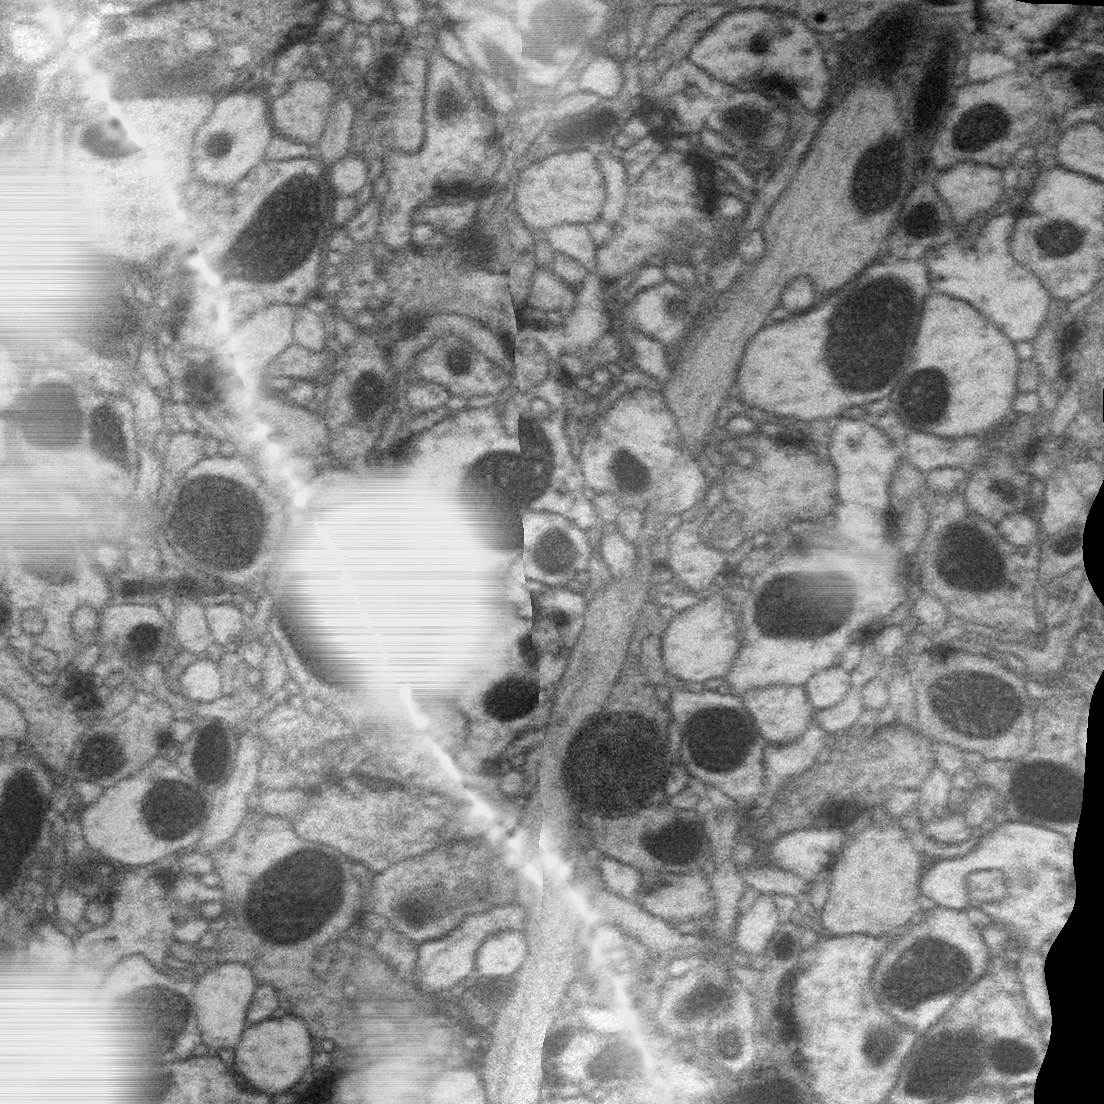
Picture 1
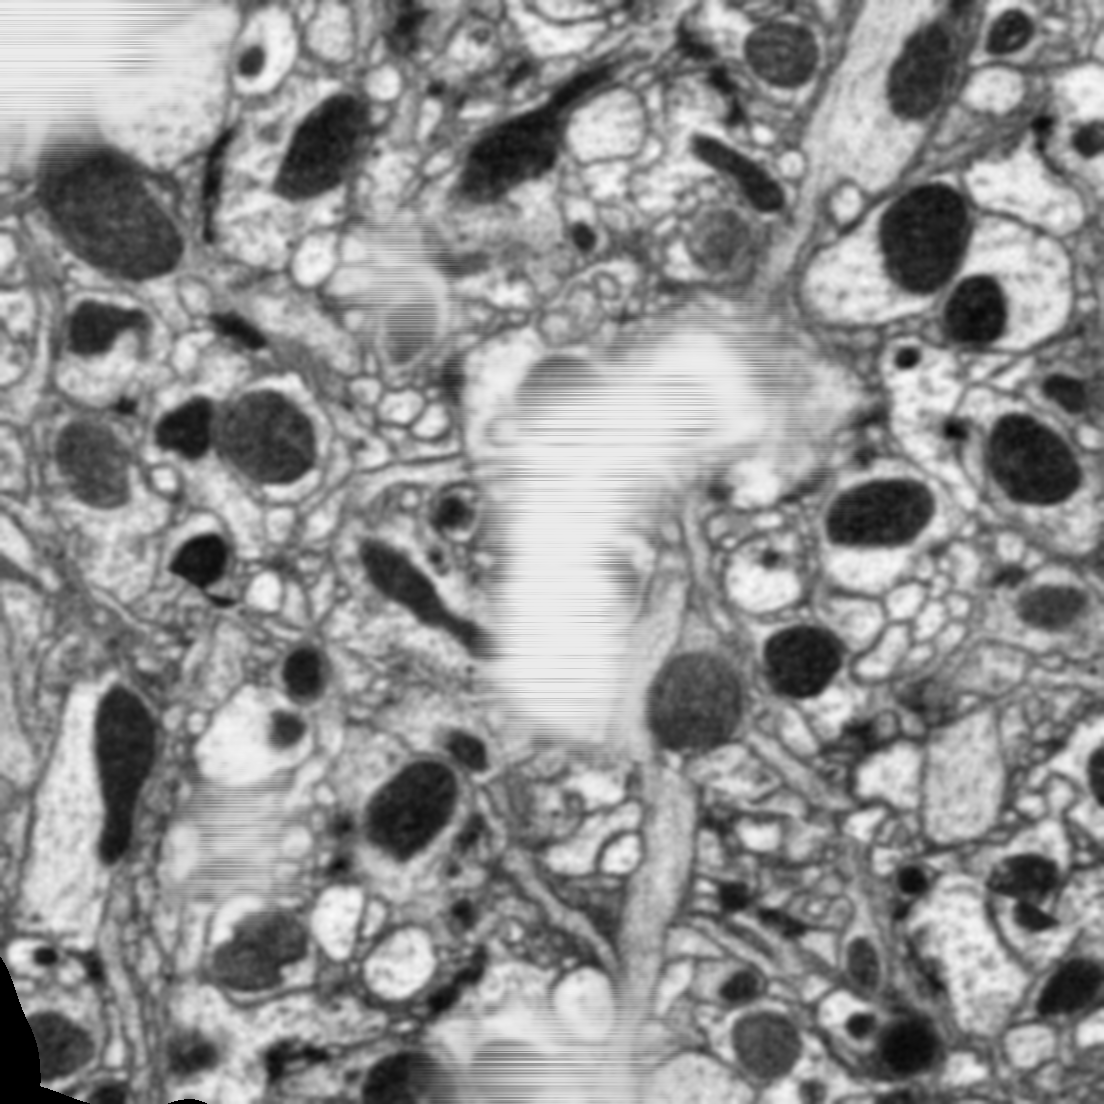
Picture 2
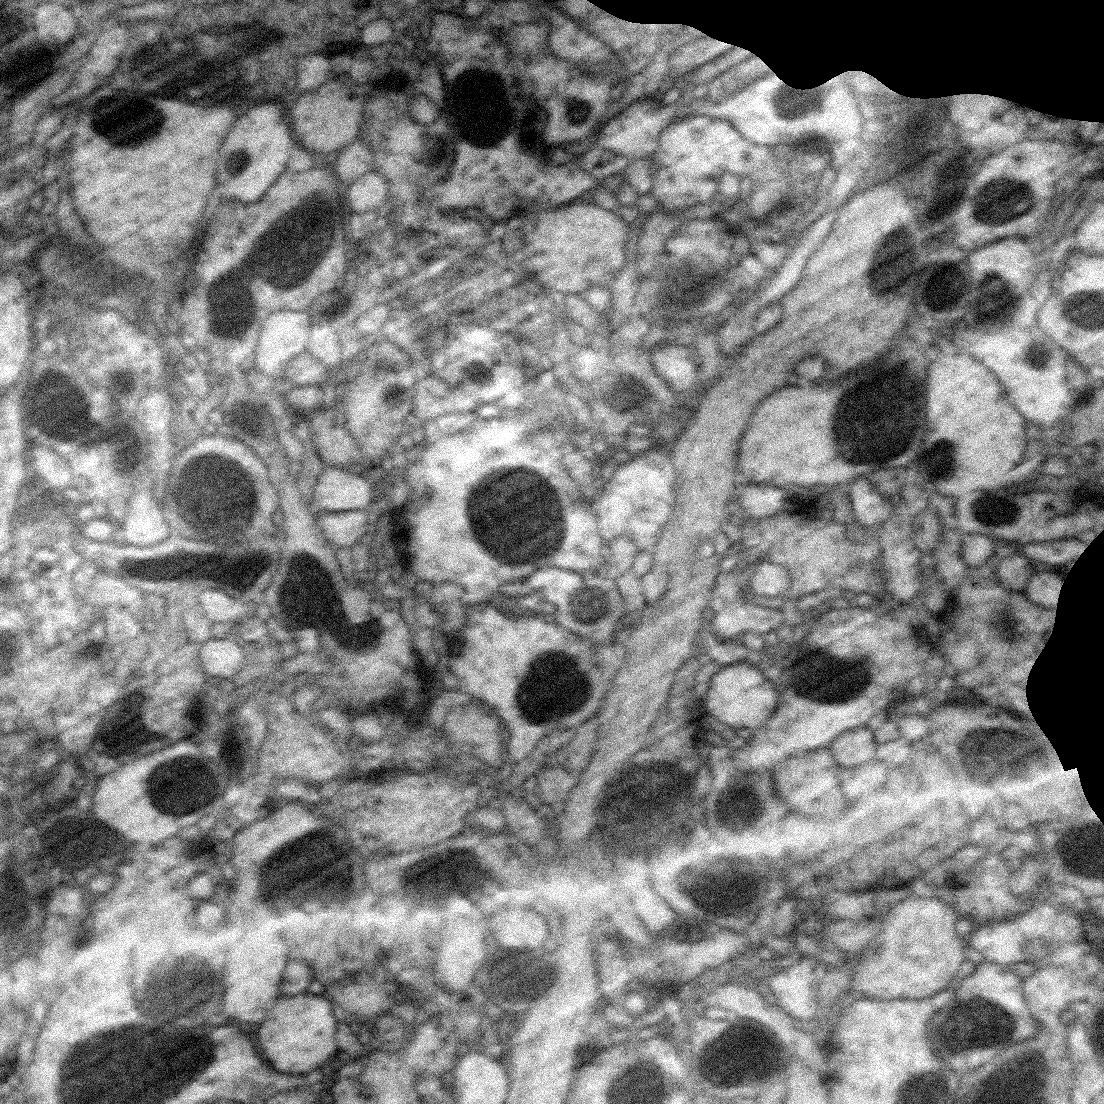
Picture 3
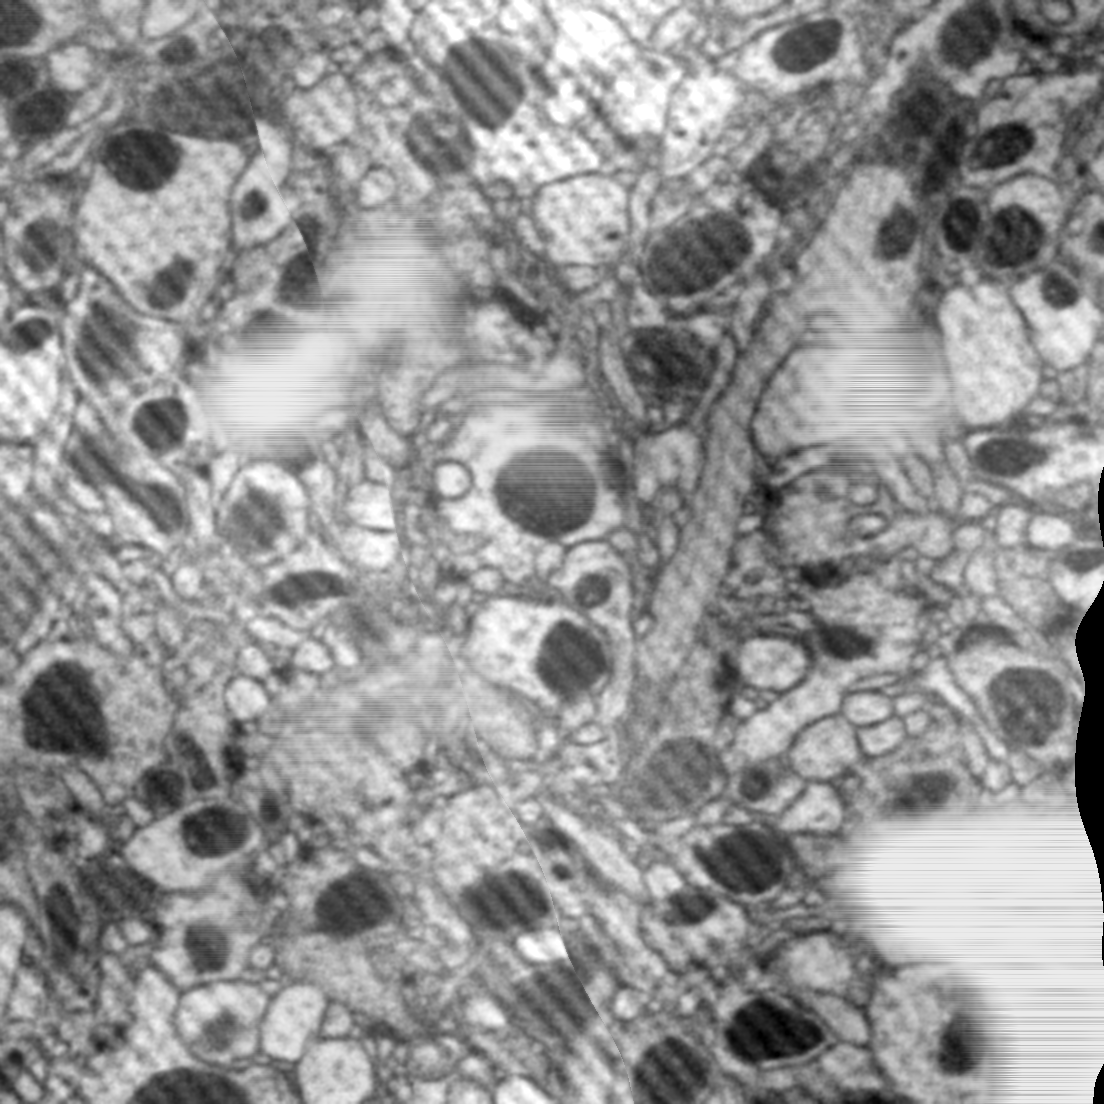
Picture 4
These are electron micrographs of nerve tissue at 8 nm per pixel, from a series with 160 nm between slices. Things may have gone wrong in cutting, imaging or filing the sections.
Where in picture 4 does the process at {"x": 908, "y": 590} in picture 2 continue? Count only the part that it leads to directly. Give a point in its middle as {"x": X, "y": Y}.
{"x": 863, "y": 709}

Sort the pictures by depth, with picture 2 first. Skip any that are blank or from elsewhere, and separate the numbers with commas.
2, 1, 3, 4

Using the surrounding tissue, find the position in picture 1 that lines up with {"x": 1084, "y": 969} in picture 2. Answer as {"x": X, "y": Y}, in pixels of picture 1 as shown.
{"x": 949, "y": 1049}

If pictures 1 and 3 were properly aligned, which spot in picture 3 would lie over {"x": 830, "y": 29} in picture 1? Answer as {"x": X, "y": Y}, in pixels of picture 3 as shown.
{"x": 861, "y": 94}

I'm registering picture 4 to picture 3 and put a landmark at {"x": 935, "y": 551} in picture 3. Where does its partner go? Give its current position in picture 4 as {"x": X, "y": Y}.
{"x": 944, "y": 501}

